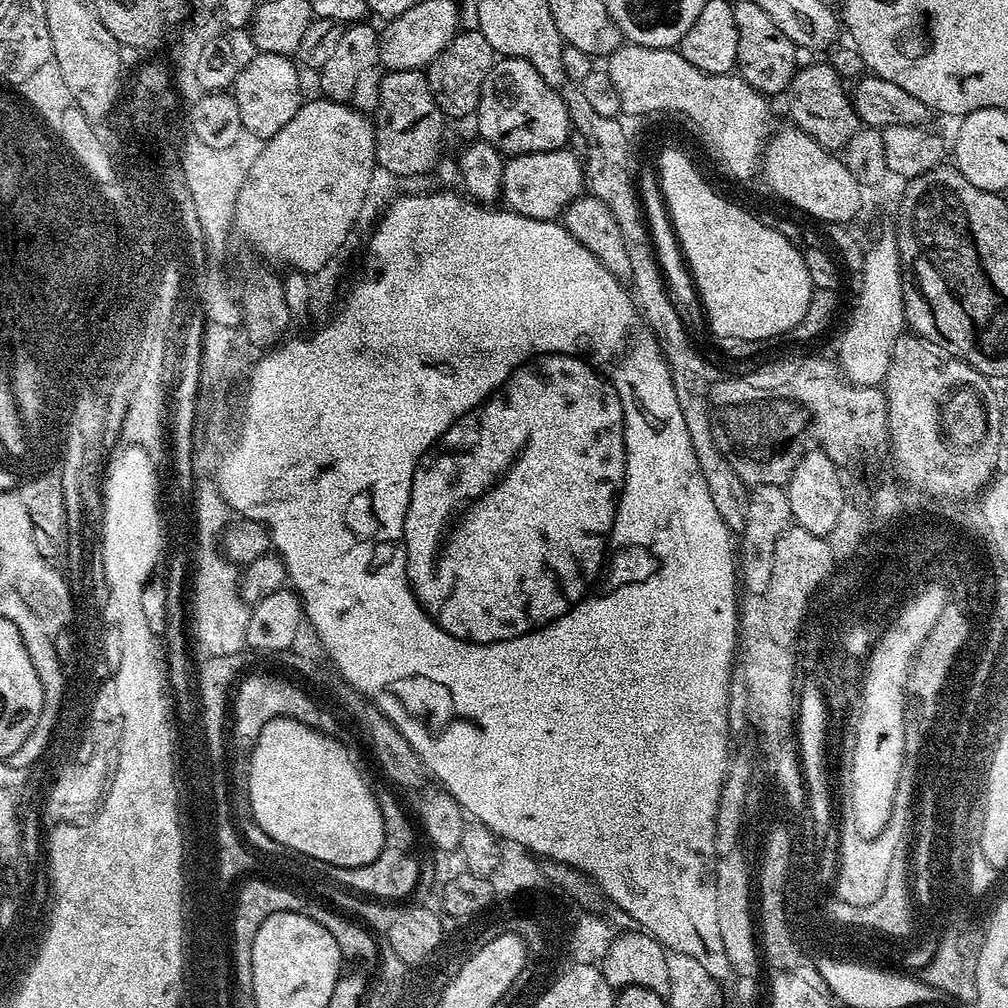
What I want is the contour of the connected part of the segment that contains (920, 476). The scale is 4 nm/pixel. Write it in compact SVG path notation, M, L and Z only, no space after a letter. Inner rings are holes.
M915 334L900 336L898 342L894 342L890 366L882 385L882 391L888 400L888 442L892 458L896 462L895 475L901 476L902 479L908 477L912 483L920 484L920 487L936 493L971 491L973 488L982 491L985 485L985 477L991 471L991 466L1002 460L1000 443L1004 440L1004 416L1000 413L1000 400L996 397L992 384L993 381L989 377L971 368L965 360L957 360L955 356L948 355L943 348L934 342Z

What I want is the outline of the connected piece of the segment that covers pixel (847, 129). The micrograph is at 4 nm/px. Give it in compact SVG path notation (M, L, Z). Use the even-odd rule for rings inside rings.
M808 64L805 68L803 65L793 76L786 99L788 112L792 115L791 123L829 150L843 150L862 127L846 88L844 92L839 74L828 64Z

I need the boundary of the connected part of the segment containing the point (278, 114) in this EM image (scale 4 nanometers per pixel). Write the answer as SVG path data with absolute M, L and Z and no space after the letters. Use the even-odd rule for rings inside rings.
M256 52L253 57L249 64L245 63L240 71L237 72L236 82L232 85L230 91L236 99L238 118L242 118L244 131L267 138L278 134L278 130L282 130L282 126L286 126L286 122L290 122L290 118L294 118L294 114L298 114L302 103L300 76L296 73L297 65L295 63L292 65L293 61L289 57L270 54L269 52Z

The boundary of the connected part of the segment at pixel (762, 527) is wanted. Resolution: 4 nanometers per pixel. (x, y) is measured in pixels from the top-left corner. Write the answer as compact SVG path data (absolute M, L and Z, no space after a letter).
M753 484L748 493L744 527L738 534L738 576L747 594L762 594L770 586L773 573L774 546L787 528L793 527L787 487L779 484Z

